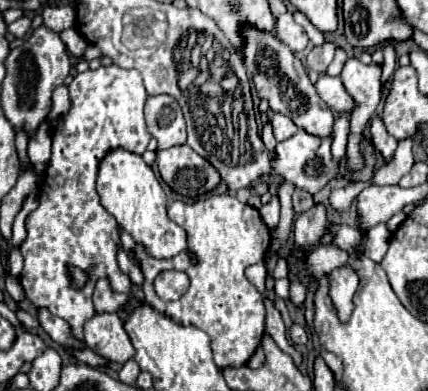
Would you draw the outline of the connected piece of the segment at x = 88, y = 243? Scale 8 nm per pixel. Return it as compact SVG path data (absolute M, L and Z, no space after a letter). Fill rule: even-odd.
M117 65L99 67L95 71L89 69L85 73L79 73L73 79L73 83L69 85L69 95L71 95L71 107L65 115L61 115L57 127L53 129L51 159L47 163L43 183L39 189L39 207L31 211L25 221L27 239L21 245L25 267L23 267L23 273L19 275L19 281L23 289L27 291L29 301L37 309L47 309L51 315L63 317L75 329L75 337L83 337L85 321L95 315L93 289L101 277L107 277L111 283L111 289L117 293L131 291L131 279L127 273L121 271L117 263L117 247L121 243L119 223L101 205L97 189L95 189L99 163L111 149L119 149L119 147L125 151L143 155L147 151L151 135L147 133L147 125L143 119L143 105L147 99L147 91L143 87L143 79L137 69L121 69ZM69 267L79 267L81 271L87 273L85 285L81 287L73 285Z

